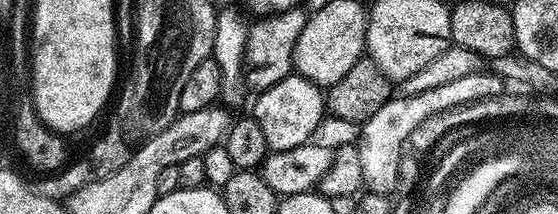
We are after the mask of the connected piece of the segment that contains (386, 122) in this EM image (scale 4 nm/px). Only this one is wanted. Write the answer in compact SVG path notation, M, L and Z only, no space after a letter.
M482 71L475 75L463 75L463 79L455 79L451 83L445 84L444 87L431 87L427 91L419 91L417 95L390 96L389 101L383 103L383 107L379 107L379 111L375 111L375 115L371 115L371 119L363 122L360 126L361 138L356 138L355 141L359 151L359 160L363 166L364 188L370 193L396 194L401 152L405 149L405 141L411 135L411 131L415 131L415 127L419 127L419 123L423 123L423 119L431 119L431 115L454 109L456 105L468 105L470 101L481 101L484 97L496 97L502 92L502 89L503 81L501 78L492 72Z

